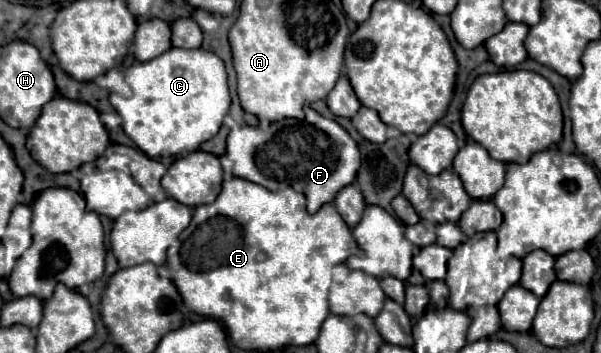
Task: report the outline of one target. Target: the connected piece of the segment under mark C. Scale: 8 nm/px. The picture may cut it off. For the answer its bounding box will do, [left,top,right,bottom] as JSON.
[109,47,231,157]

